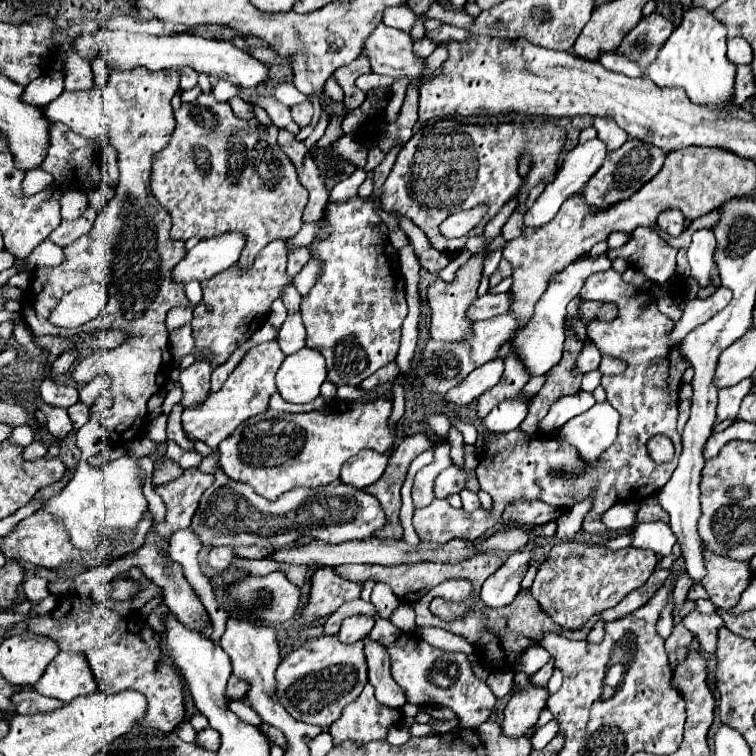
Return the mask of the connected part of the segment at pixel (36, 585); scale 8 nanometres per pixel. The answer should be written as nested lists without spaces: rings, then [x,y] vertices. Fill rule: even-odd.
[[[28,577],[24,583],[24,593],[30,601],[42,601],[46,599],[46,581],[40,577]]]

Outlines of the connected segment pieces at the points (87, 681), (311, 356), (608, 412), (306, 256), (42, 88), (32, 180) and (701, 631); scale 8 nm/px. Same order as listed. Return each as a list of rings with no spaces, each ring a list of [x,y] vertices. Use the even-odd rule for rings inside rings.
[[[58,653],[34,685],[34,691],[68,703],[80,695],[94,693],[96,679],[84,657],[78,657],[78,653]]]
[[[302,347],[300,351],[288,355],[276,373],[276,387],[284,401],[288,403],[310,403],[320,395],[320,385],[326,381],[324,357]]]
[[[604,401],[570,419],[566,425],[554,429],[552,435],[574,445],[588,463],[596,463],[616,439],[618,419],[618,411],[608,401]]]
[[[308,246],[288,251],[286,270],[291,279],[297,275],[310,258],[311,253]]]
[[[52,71],[52,73],[44,73],[42,77],[34,79],[30,85],[26,85],[22,99],[26,103],[44,107],[52,99],[56,99],[62,91],[64,91],[64,75]]]
[[[32,169],[24,175],[24,185],[22,185],[22,195],[34,195],[40,193],[42,189],[48,189],[48,185],[52,185],[52,177],[50,173],[46,173],[44,169]]]
[[[690,611],[684,621],[682,621],[684,627],[688,627],[700,647],[708,653],[708,655],[716,655],[716,633],[718,633],[718,625],[724,625],[722,617],[718,613],[712,613],[712,615],[704,615],[704,613],[696,613],[696,611]]]

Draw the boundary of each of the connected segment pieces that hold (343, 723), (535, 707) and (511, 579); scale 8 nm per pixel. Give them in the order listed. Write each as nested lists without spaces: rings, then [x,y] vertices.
[[[364,687],[360,697],[352,701],[342,712],[342,717],[330,725],[330,735],[334,743],[340,745],[346,739],[356,741],[358,745],[386,739],[388,727],[400,721],[400,711],[390,709],[376,701],[374,689]]]
[[[522,689],[522,693],[512,693],[504,709],[504,735],[522,737],[532,725],[536,725],[540,711],[546,707],[546,699],[548,689]]]
[[[522,549],[518,553],[512,553],[508,561],[490,579],[486,579],[480,599],[490,607],[510,605],[520,591],[520,583],[530,567],[532,557],[534,557],[532,549]]]

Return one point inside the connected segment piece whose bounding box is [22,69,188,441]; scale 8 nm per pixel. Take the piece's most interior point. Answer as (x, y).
(128, 249)

